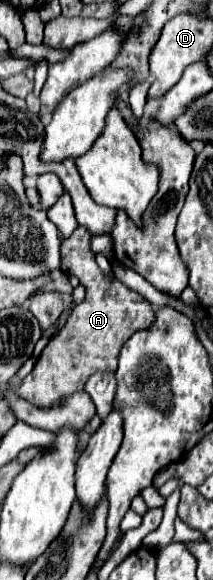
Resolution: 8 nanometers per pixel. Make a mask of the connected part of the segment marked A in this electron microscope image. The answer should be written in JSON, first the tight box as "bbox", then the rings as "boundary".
{"bbox":[18,226,156,408],"boundary":[[[78,226],[72,236],[62,240],[62,272],[72,272],[78,276],[78,280],[86,286],[86,298],[72,310],[66,326],[58,332],[58,336],[52,336],[50,342],[46,344],[46,348],[42,350],[34,370],[22,380],[22,384],[18,386],[18,394],[26,400],[30,400],[34,406],[38,408],[50,408],[54,404],[58,404],[60,400],[72,396],[74,392],[82,392],[84,384],[88,382],[88,378],[96,372],[104,372],[116,370],[118,364],[118,352],[122,348],[122,344],[128,340],[128,336],[132,336],[136,330],[148,328],[156,316],[154,308],[148,304],[146,298],[142,298],[138,292],[126,288],[120,280],[108,280],[102,270],[96,264],[95,255],[90,252],[90,238],[88,230],[84,230],[82,226]]]}

